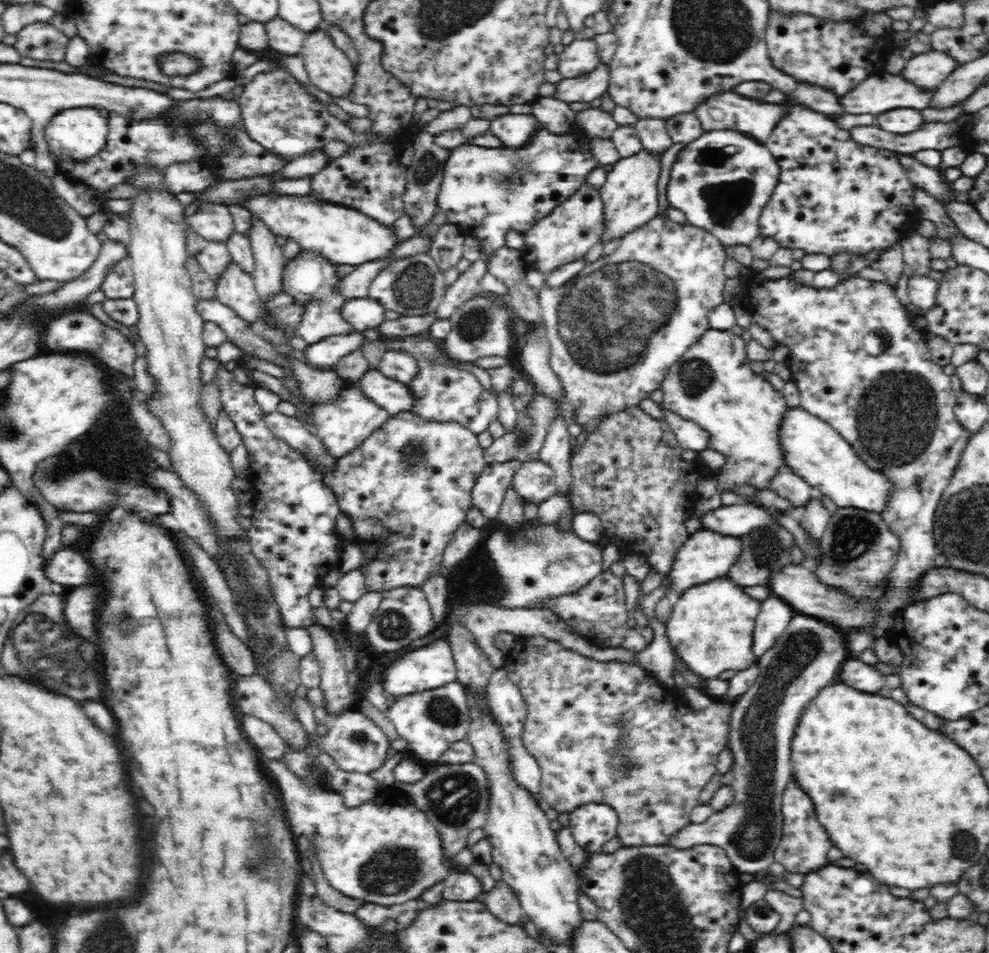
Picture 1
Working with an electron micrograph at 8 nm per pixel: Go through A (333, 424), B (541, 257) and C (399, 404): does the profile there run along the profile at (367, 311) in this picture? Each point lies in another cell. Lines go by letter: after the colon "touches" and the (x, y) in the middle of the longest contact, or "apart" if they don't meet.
A: apart
B: apart
C: apart

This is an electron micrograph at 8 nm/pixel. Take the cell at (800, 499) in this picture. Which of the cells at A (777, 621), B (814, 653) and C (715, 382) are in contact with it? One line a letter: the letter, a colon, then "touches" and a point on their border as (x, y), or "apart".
A: apart
B: apart
C: touches (775, 475)

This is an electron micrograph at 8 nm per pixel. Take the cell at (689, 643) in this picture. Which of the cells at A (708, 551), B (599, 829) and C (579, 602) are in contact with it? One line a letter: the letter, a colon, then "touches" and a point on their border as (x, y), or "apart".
A: touches (704, 582)
B: apart
C: apart

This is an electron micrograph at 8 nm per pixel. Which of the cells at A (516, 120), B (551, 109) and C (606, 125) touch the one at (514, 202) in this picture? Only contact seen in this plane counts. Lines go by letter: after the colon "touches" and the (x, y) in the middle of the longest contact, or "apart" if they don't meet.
A: touches (528, 138)
B: touches (556, 133)
C: touches (581, 130)

